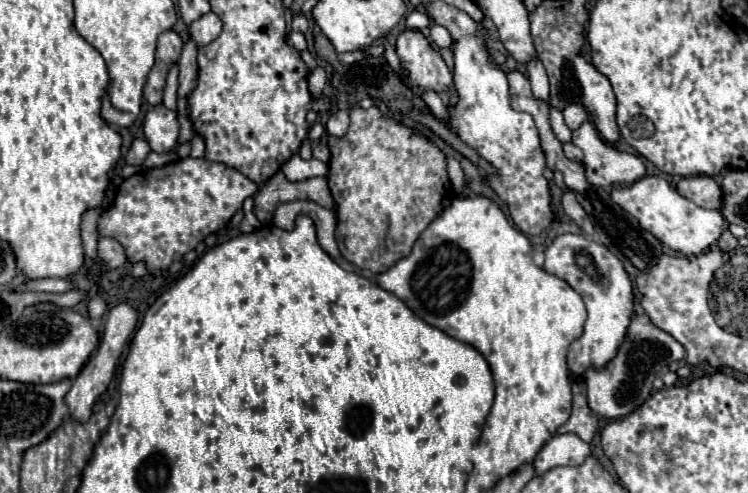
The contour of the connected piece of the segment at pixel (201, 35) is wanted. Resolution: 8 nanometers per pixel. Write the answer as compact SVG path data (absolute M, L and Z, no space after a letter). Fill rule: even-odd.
M209 12L209 14L203 14L199 20L195 20L189 30L191 30L191 36L197 42L197 46L205 46L221 34L221 28L223 28L221 18L217 14Z

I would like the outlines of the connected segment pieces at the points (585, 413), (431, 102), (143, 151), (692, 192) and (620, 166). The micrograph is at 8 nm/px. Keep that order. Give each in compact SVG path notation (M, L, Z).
M581 378L573 382L573 410L569 420L557 428L557 434L561 432L575 432L585 442L591 442L593 434L597 432L599 418L593 414L593 410L587 406L587 388Z
M427 92L427 94L421 94L421 98L427 102L429 110L431 110L441 122L449 122L449 110L447 110L445 104L441 102L439 94L435 94L435 92Z
M133 140L133 146L131 146L131 150L129 150L129 154L127 154L125 160L127 160L127 164L131 164L131 166L141 166L149 152L151 152L151 148L147 146L145 140Z
M689 176L677 182L677 192L707 210L721 210L723 192L713 176Z
M583 122L583 126L579 126L573 132L573 144L579 146L583 150L583 166L585 166L585 174L587 174L587 182L593 186L617 186L617 184L633 184L639 178L645 176L645 164L639 156L629 154L629 152L621 152L615 146L611 146L609 142L605 142L601 138L601 134L595 130L593 122Z

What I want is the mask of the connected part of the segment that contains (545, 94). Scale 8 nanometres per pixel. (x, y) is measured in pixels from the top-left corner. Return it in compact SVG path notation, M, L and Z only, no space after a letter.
M533 60L533 62L527 64L527 70L529 70L529 82L531 82L531 90L533 90L535 98L547 102L547 98L549 98L549 80L547 80L543 64L539 60Z

